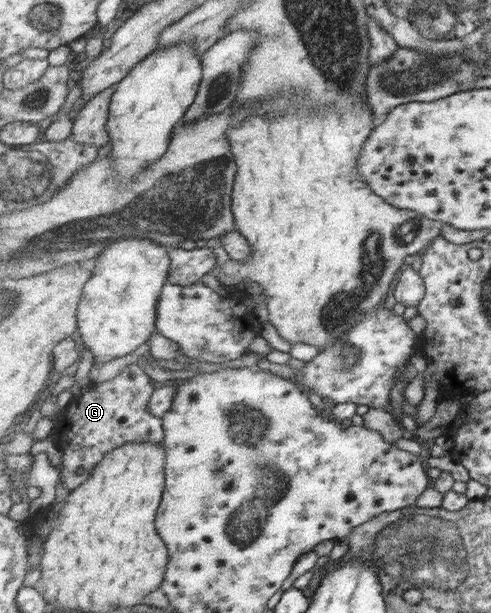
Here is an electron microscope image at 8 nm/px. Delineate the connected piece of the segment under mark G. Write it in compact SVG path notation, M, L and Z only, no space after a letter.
M132 363L112 376L111 380L92 383L91 387L90 391L73 396L65 409L55 417L53 432L56 432L56 444L60 432L69 440L69 445L64 446L64 468L61 472L63 486L69 492L75 491L84 485L88 478L92 478L96 466L103 461L107 452L126 443L152 441L158 444L165 439L163 418L149 409L149 402L158 384L146 374L144 368Z

